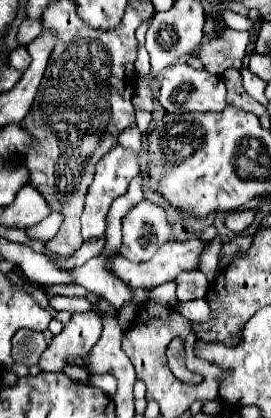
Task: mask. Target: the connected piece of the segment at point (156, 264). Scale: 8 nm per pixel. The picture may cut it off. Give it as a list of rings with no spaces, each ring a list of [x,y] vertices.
[[[167,241],[159,247],[159,251],[145,263],[133,263],[121,253],[109,257],[109,267],[113,267],[113,275],[125,279],[131,287],[153,289],[165,281],[175,279],[181,271],[197,269],[197,257],[201,253],[203,241]]]

